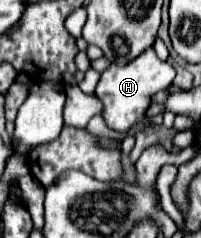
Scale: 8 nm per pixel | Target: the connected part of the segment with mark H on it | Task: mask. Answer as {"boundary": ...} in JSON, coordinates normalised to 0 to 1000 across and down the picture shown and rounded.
{"boundary":[[[761,197],[612,282],[562,265],[502,315],[483,374],[473,374],[483,408],[522,441],[512,492],[532,508],[532,534],[552,534],[572,550],[642,550],[662,534],[662,517],[682,517],[721,483],[731,450],[751,441],[751,399],[801,374],[831,374],[861,349],[861,332],[871,332],[861,273],[831,256],[801,256]]]}

